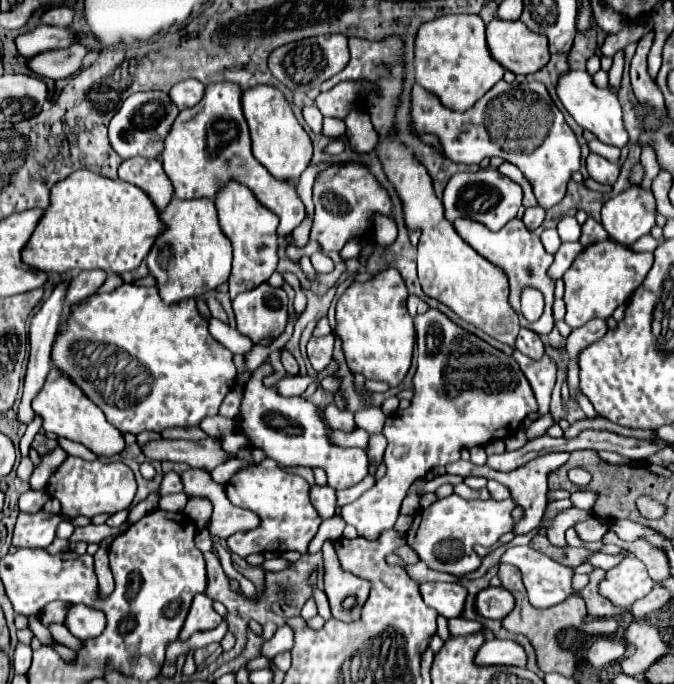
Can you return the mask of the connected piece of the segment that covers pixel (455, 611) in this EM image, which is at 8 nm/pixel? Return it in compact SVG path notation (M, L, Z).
M425 582L419 586L419 592L427 606L435 608L445 618L459 618L465 608L467 588L461 584L449 582Z

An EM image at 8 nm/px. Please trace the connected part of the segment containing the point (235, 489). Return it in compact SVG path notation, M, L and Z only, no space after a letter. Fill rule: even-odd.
M265 460L259 466L251 466L241 470L231 478L231 504L251 510L259 516L259 526L249 532L233 534L227 540L231 552L239 556L249 556L255 552L307 552L309 542L315 538L321 518L317 510L309 502L311 484L295 474L289 474L277 466L275 460Z

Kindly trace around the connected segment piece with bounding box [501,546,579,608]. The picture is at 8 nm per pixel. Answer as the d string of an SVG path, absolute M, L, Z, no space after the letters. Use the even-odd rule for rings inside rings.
M529 546L509 548L501 556L501 562L509 562L521 570L529 602L537 608L559 604L573 594L579 596L579 590L573 590L571 586L573 568L557 564Z

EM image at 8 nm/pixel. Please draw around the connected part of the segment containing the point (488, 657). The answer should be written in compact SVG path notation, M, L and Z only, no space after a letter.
M487 640L481 650L477 652L477 662L481 666L493 666L493 664L511 664L511 666L525 666L527 654L523 646L519 646L513 640Z

